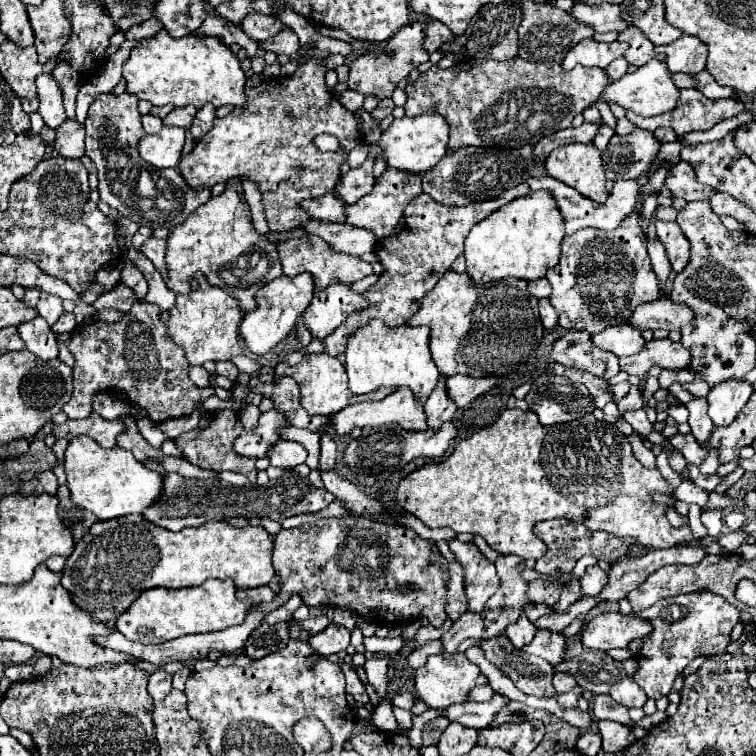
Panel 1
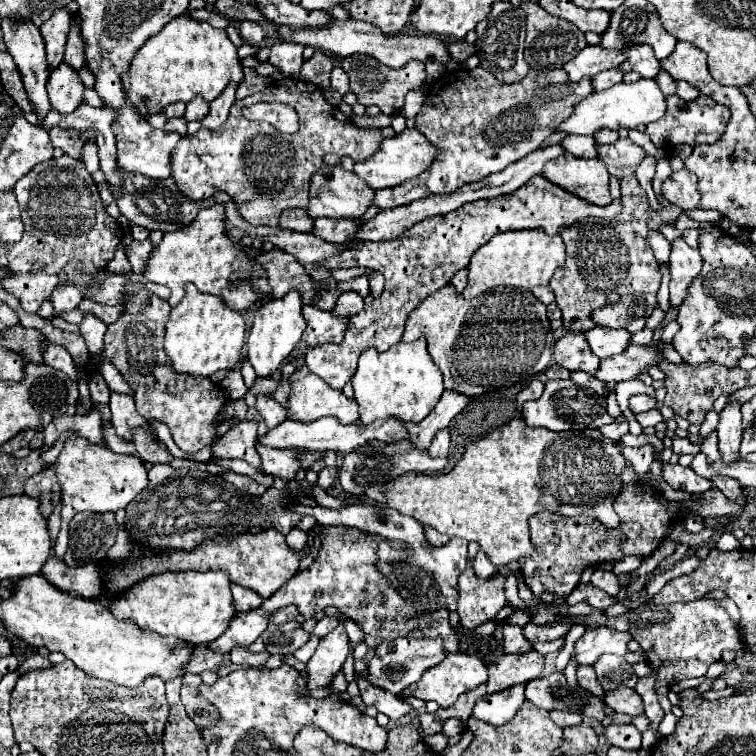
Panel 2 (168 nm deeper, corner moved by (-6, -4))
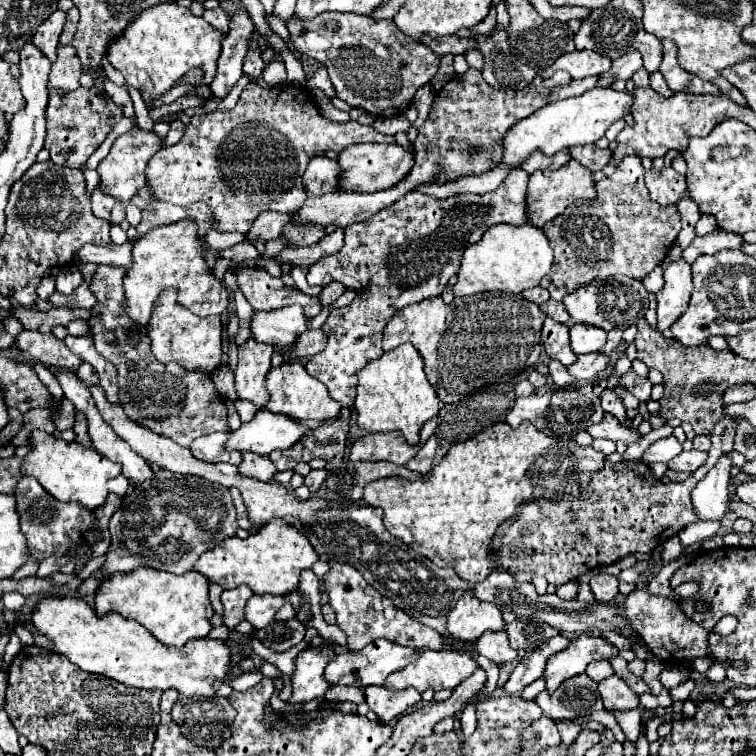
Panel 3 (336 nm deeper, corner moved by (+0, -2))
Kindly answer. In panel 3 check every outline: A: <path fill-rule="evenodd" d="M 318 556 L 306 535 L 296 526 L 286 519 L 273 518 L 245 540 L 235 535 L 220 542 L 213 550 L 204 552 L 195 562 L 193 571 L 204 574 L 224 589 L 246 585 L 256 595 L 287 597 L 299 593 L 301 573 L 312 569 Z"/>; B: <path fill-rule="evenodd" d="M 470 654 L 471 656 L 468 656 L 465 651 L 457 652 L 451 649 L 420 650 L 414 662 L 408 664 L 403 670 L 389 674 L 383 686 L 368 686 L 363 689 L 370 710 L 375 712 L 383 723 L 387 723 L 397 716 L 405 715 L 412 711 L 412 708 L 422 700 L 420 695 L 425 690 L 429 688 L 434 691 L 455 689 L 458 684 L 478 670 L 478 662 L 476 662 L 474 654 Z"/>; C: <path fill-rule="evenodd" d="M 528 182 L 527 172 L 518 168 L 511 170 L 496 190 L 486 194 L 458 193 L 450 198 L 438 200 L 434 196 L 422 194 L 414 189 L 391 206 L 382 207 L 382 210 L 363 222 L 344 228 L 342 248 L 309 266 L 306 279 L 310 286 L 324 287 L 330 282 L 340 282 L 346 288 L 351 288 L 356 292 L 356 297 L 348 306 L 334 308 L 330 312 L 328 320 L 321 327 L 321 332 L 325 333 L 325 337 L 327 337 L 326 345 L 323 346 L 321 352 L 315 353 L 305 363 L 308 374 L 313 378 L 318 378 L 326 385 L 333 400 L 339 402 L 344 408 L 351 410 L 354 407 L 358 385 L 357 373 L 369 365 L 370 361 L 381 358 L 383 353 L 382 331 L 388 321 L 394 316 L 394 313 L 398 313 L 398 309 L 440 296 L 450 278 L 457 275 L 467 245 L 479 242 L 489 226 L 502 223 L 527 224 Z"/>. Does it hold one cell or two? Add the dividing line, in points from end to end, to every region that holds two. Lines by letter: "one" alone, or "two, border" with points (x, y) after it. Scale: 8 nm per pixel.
A: one
B: two, border (382, 686), (397, 690), (412, 685), (420, 693)
C: one

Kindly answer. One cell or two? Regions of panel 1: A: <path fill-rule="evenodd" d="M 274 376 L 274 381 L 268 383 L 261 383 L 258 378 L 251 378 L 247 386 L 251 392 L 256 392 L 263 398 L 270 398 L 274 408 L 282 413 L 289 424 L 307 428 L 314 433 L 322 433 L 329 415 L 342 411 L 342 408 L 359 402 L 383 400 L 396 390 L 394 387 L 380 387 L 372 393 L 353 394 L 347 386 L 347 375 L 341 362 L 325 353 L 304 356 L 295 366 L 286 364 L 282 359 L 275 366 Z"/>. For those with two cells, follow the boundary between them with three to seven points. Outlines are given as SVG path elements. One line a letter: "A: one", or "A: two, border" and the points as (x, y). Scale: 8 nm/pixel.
A: two, border (275, 378), (291, 377), (298, 386), (299, 403), (311, 415), (328, 416)

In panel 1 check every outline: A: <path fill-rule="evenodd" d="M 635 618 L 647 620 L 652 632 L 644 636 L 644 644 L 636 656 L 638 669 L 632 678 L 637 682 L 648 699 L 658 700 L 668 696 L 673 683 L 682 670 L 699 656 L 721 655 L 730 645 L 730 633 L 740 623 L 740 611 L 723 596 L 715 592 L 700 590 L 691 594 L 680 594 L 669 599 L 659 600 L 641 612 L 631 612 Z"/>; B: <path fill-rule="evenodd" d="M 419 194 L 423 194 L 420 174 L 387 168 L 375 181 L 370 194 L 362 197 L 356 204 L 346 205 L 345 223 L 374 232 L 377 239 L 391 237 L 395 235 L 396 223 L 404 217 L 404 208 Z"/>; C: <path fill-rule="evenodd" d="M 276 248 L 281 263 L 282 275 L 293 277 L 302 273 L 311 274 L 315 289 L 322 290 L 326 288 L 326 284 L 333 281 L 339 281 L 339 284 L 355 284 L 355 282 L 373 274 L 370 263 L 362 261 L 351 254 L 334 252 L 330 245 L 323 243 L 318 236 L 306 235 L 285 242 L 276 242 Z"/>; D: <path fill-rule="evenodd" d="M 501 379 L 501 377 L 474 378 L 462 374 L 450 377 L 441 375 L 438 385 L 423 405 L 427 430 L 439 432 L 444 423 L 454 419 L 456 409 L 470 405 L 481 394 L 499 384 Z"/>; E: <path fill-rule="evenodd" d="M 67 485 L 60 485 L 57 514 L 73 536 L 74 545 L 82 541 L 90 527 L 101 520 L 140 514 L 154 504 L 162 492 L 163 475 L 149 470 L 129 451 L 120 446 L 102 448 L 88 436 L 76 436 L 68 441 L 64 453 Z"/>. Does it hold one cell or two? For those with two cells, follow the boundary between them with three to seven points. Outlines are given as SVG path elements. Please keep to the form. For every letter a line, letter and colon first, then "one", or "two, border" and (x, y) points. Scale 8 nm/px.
A: one
B: one
C: one
D: two, border (447, 377), (444, 383), (445, 389), (447, 395), (457, 408)
E: two, border (67, 485), (69, 497), (77, 505), (91, 511), (99, 520)

